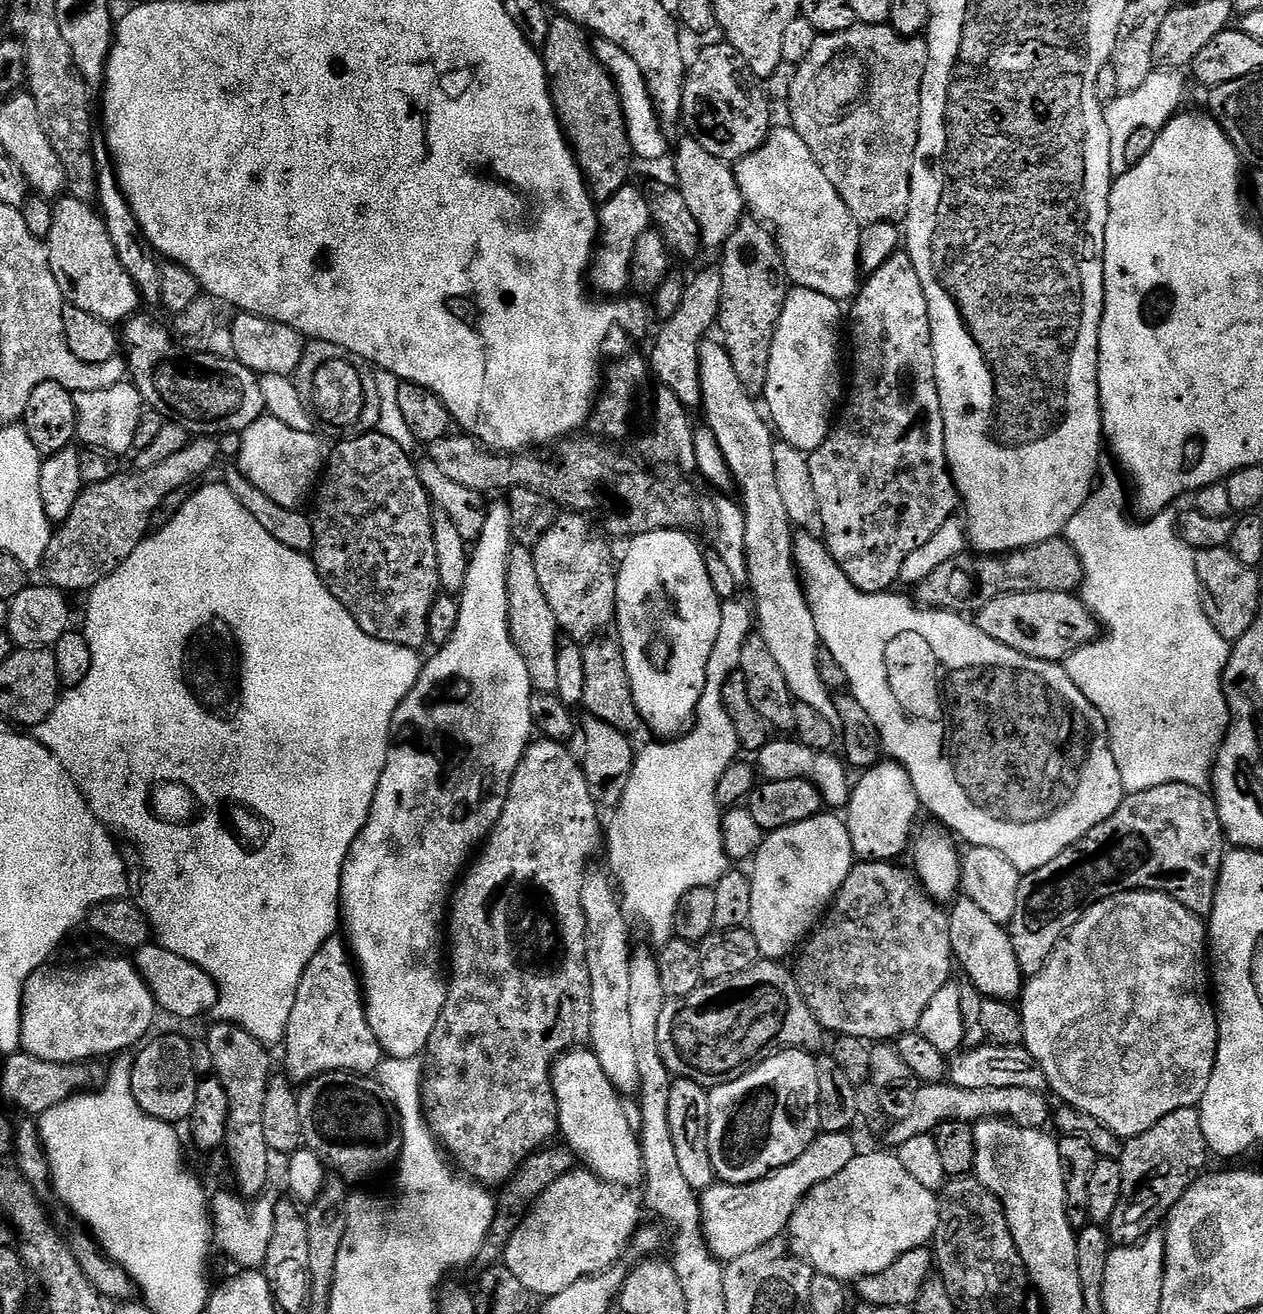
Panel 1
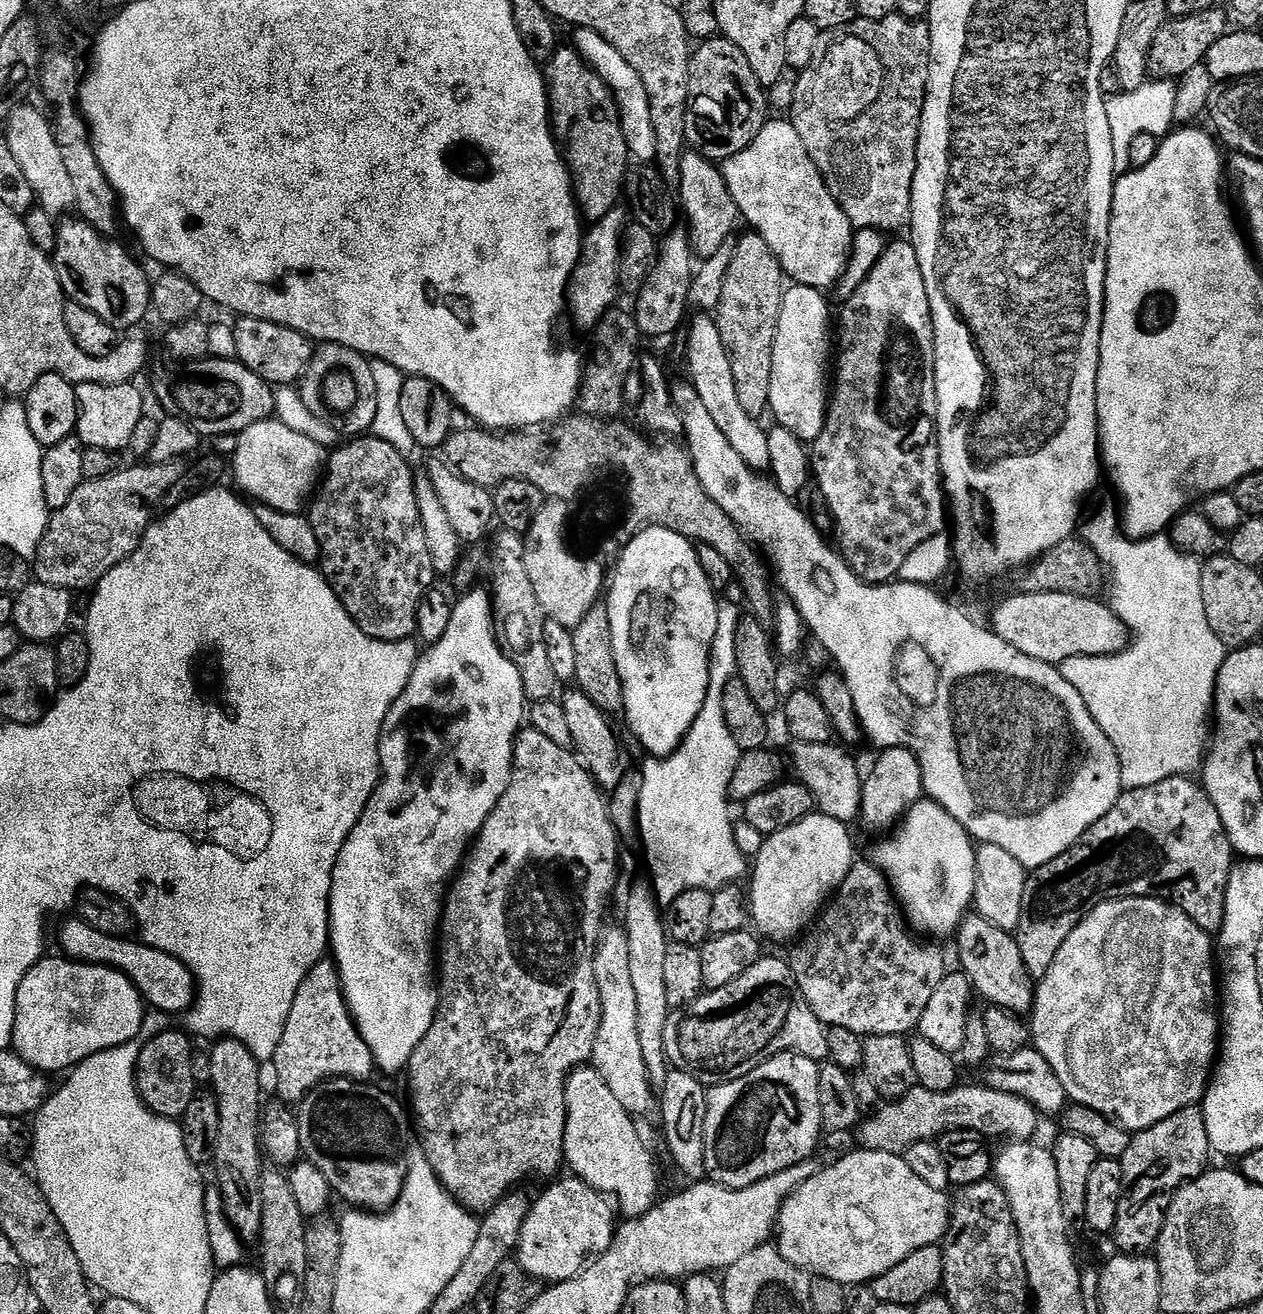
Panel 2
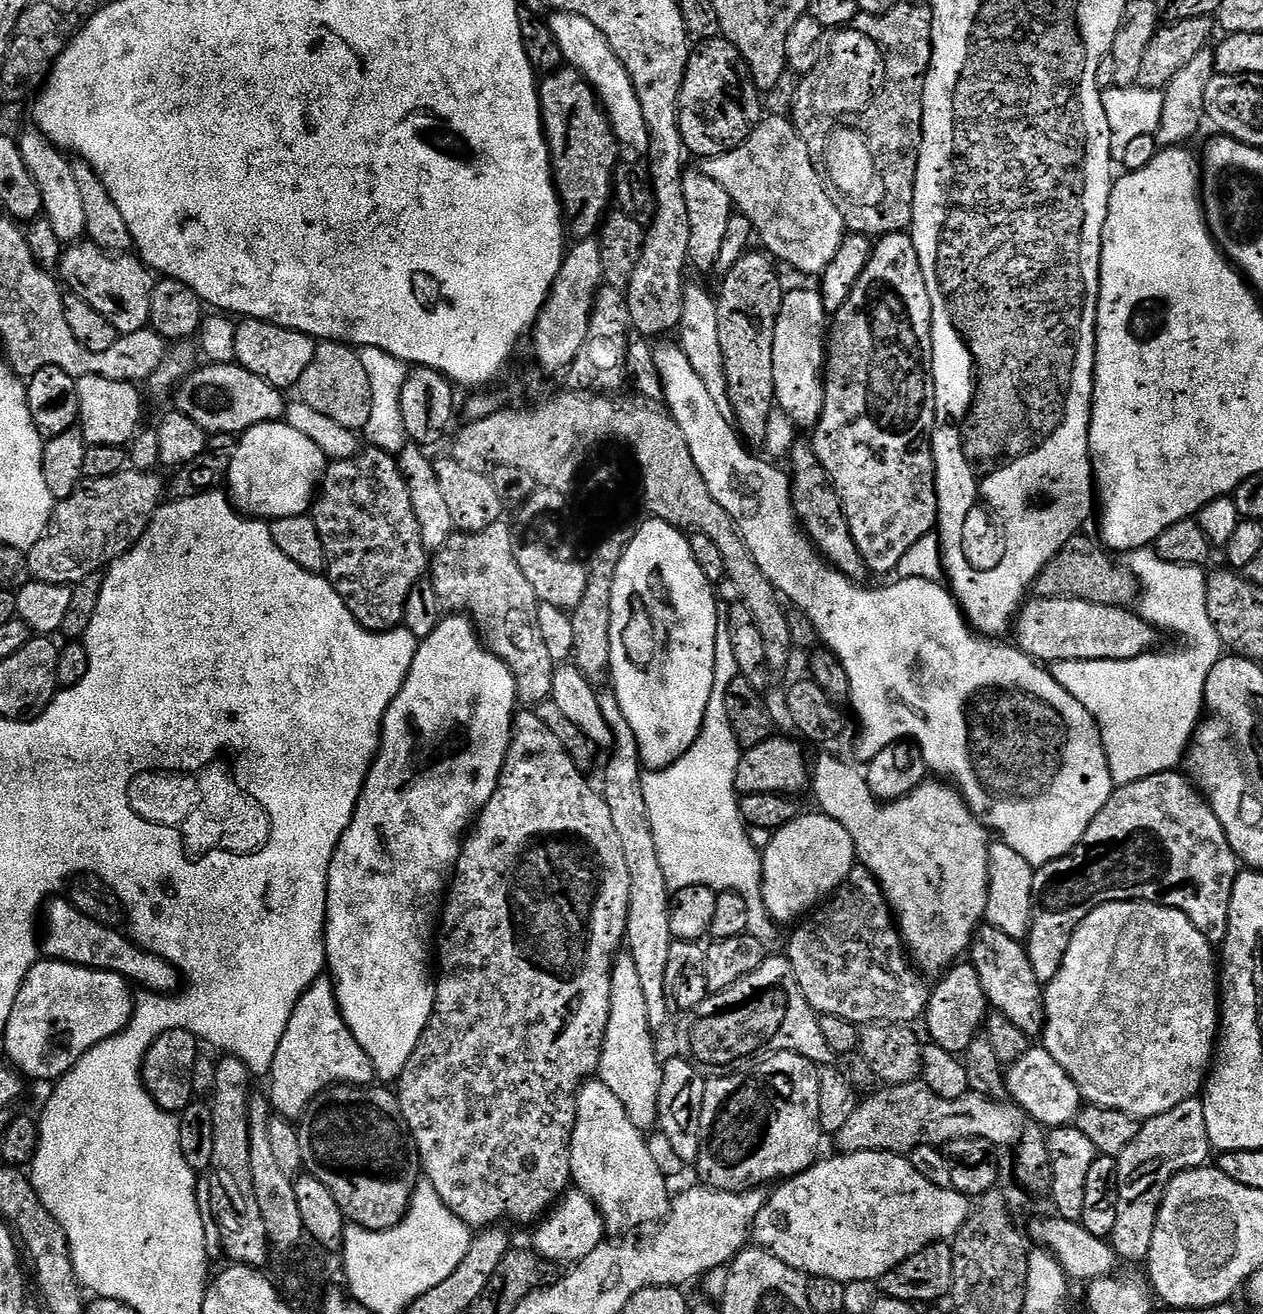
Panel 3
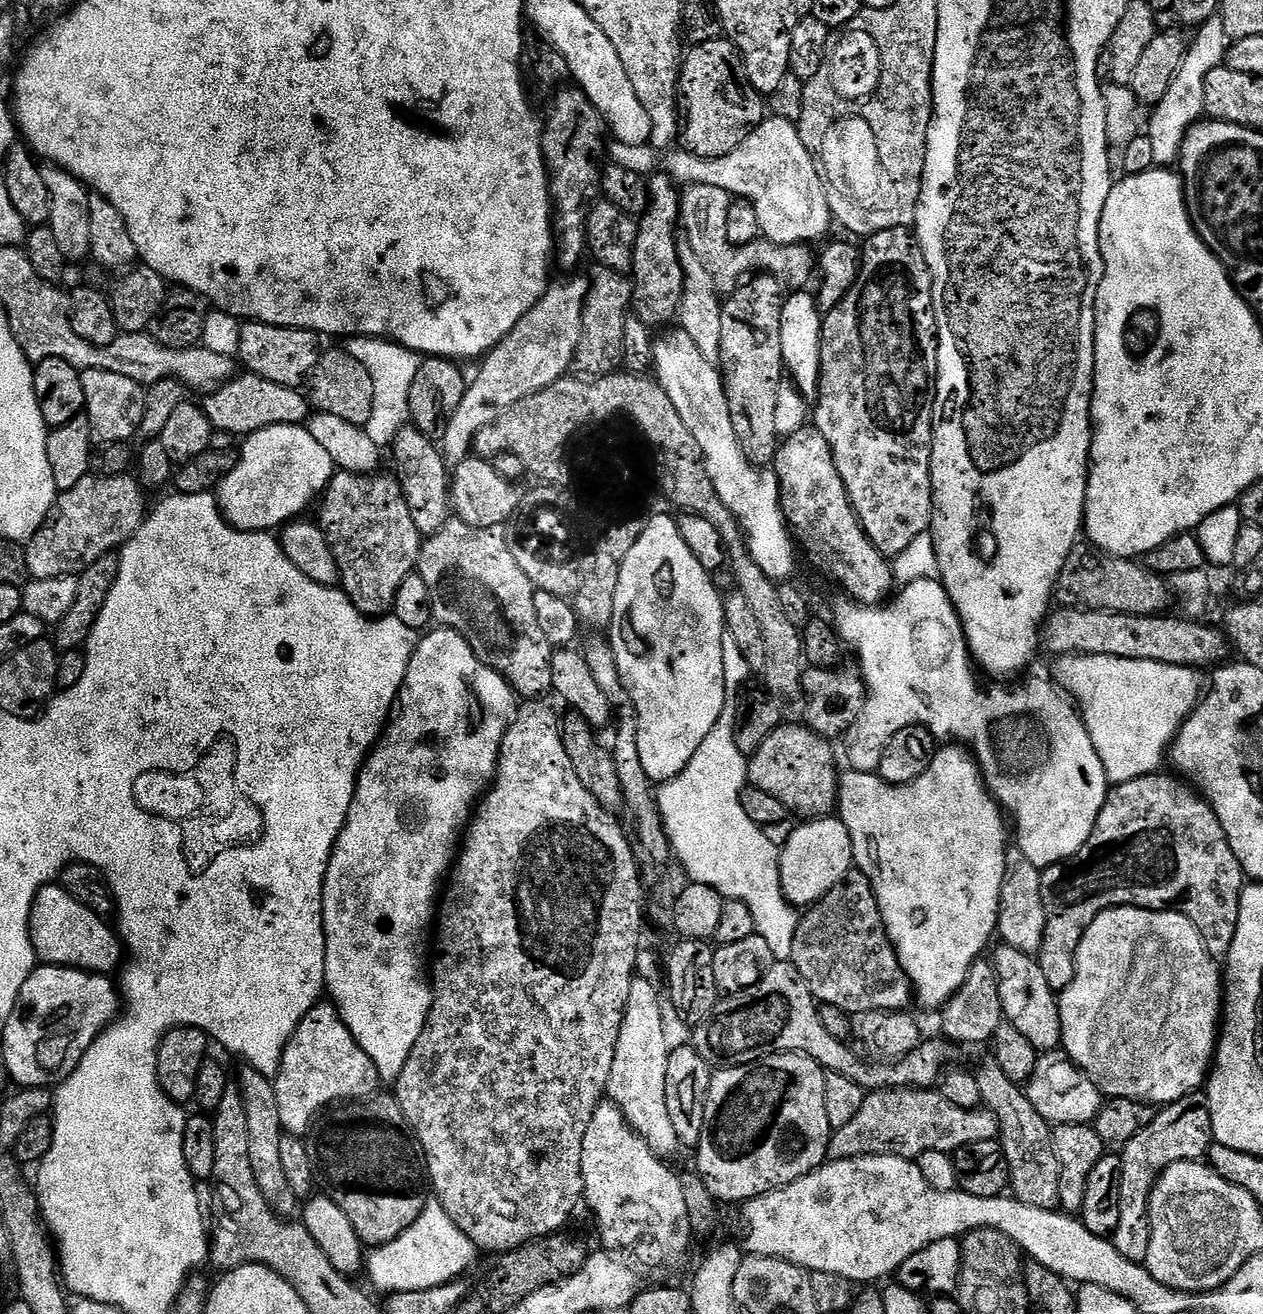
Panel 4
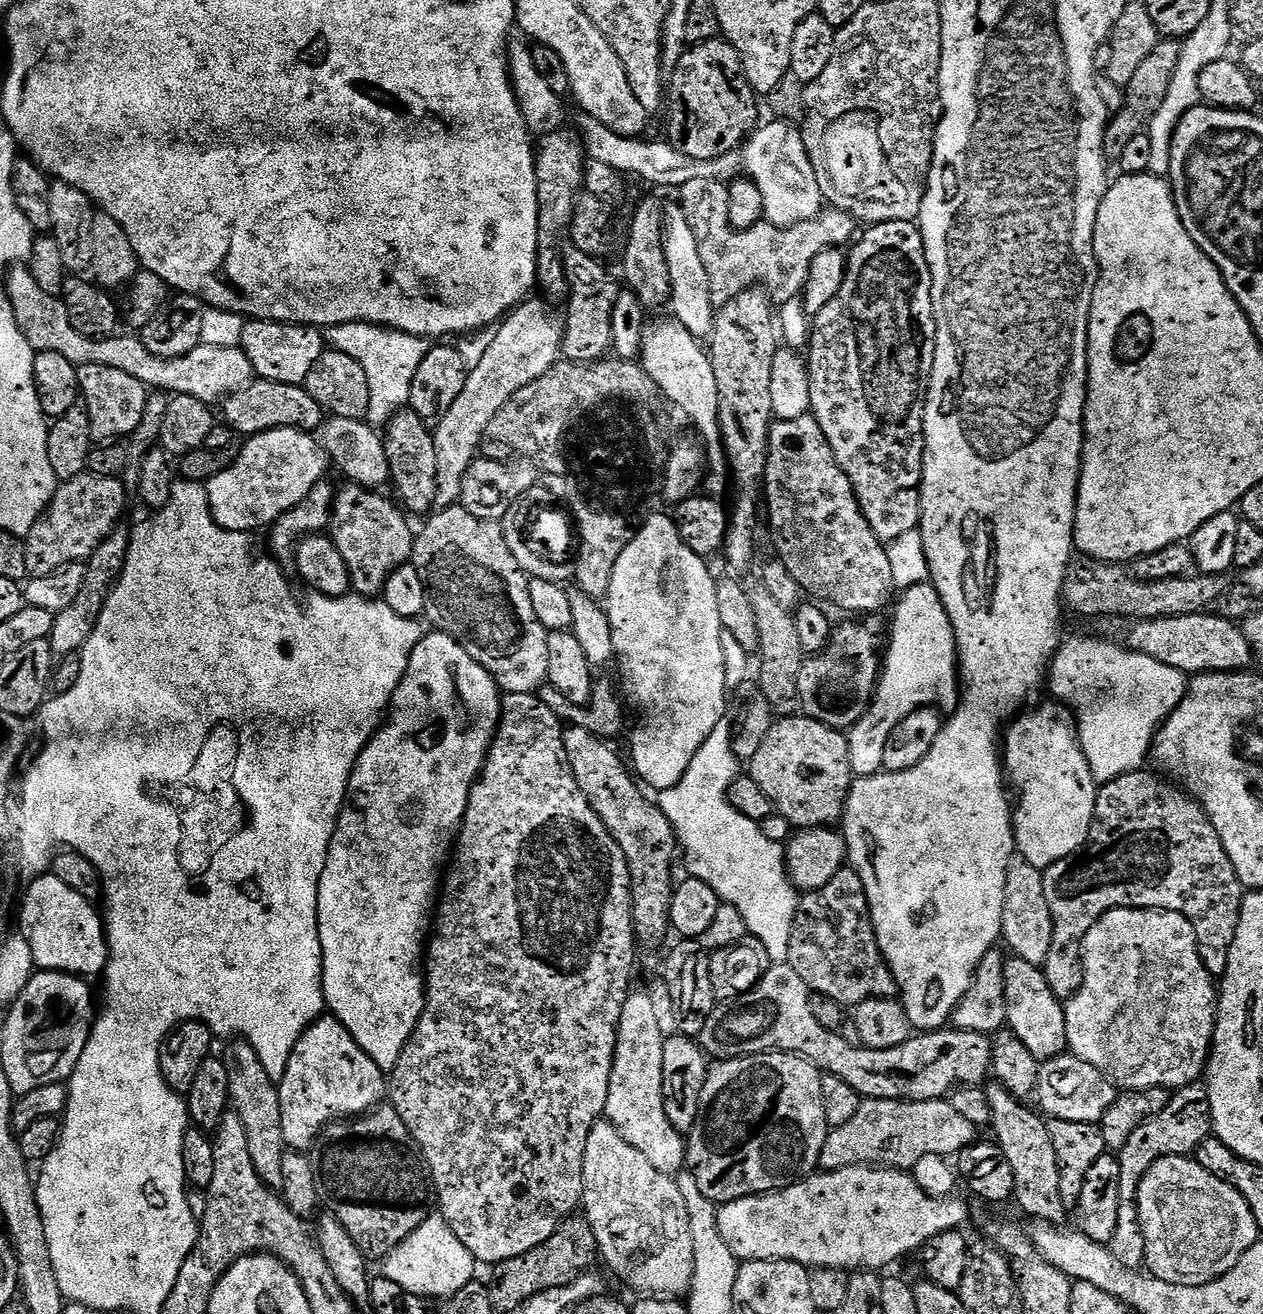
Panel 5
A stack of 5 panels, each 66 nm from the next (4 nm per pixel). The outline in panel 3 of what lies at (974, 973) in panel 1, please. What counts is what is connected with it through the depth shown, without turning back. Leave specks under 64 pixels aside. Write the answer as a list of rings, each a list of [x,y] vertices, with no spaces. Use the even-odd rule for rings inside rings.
[[[981,926],[972,936],[970,962],[982,978],[982,990],[989,1005],[1001,1012],[1014,1026],[1022,1030],[1029,1038],[1036,1038],[1044,1031],[1044,990],[1034,966],[1030,966],[1028,949],[1021,941],[1002,934],[1002,930],[991,926]]]

